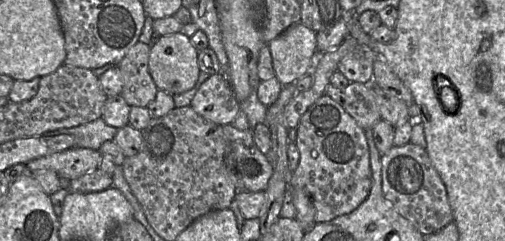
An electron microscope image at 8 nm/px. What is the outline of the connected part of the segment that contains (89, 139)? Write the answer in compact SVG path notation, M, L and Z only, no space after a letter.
M99 118L75 127L49 131L43 136L56 136L61 134L72 135L76 140L74 148L99 150L105 141L113 141L117 130L117 128L109 126L102 118Z

